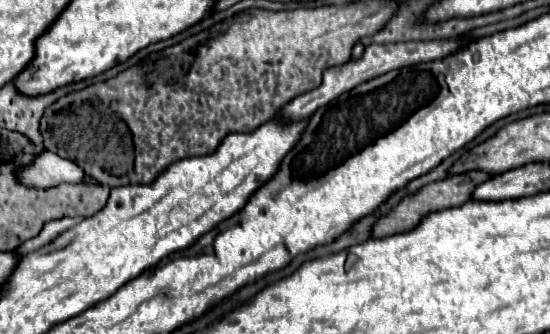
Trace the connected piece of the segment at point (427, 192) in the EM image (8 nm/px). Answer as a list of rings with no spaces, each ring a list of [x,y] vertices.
[[[470,170],[470,172],[462,172],[462,174],[454,174],[448,176],[444,180],[438,182],[430,182],[428,186],[424,186],[416,196],[406,196],[388,216],[380,218],[378,224],[374,226],[374,236],[376,238],[384,238],[384,236],[392,236],[392,234],[402,234],[402,232],[410,232],[414,230],[416,224],[420,224],[420,220],[424,216],[428,216],[430,212],[436,210],[444,210],[444,208],[454,208],[454,206],[462,206],[464,202],[472,200],[472,192],[476,186],[484,184],[486,180],[490,180],[492,174],[484,172],[484,170]]]

